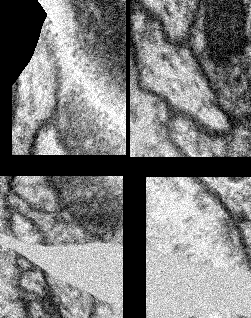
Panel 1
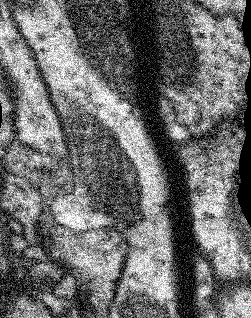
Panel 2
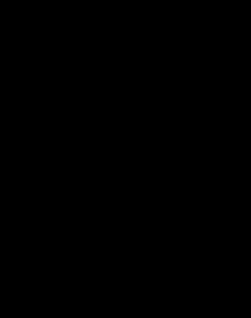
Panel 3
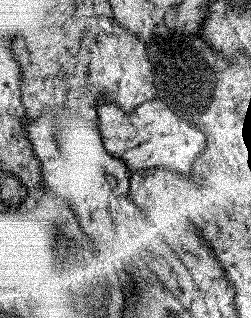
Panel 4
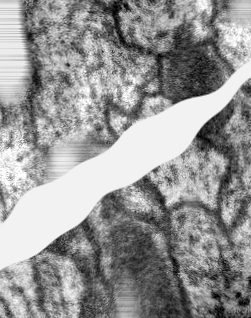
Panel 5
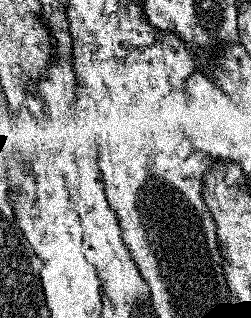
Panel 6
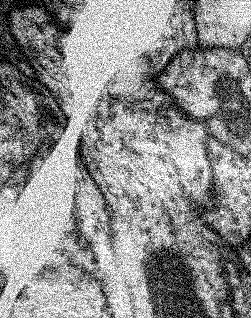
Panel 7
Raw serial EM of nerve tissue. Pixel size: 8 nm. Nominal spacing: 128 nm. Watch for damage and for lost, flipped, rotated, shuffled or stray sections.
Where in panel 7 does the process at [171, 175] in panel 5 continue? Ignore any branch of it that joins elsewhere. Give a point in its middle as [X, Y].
[243, 192]

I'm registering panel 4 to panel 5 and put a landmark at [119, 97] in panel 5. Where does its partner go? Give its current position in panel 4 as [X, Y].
[119, 111]

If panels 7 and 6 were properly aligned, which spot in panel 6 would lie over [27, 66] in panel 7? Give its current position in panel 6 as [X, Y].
[69, 23]

